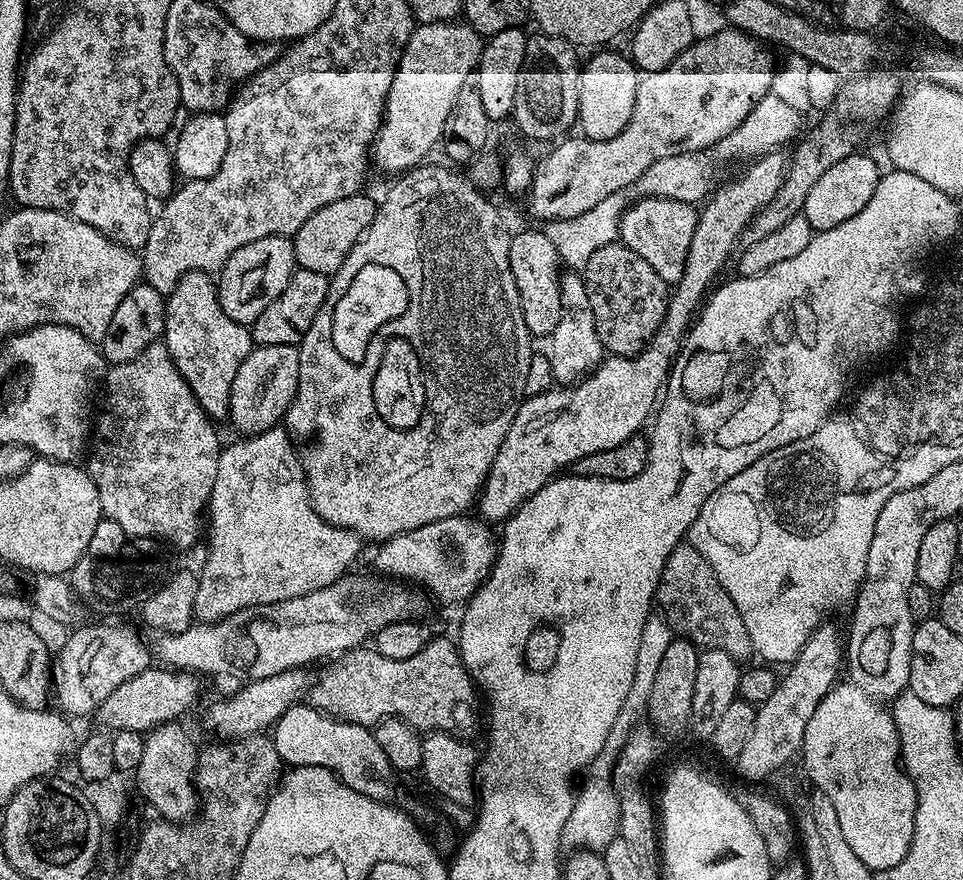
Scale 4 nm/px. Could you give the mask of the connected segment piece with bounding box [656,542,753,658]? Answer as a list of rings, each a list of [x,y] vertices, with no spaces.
[[[681,542],[670,558],[666,558],[656,600],[659,611],[677,637],[691,640],[701,649],[717,648],[737,658],[753,655],[750,634],[742,622],[742,614],[738,614],[738,606],[734,606],[734,598],[726,594],[710,562],[691,544]]]

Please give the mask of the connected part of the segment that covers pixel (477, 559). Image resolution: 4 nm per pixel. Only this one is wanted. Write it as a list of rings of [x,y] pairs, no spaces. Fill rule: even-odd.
[[[468,514],[451,516],[445,520],[430,522],[426,526],[418,526],[414,530],[406,530],[394,538],[383,541],[377,547],[380,549],[376,552],[377,569],[375,568],[375,571],[387,574],[400,582],[411,582],[413,585],[421,584],[421,586],[416,586],[421,589],[429,588],[444,604],[458,603],[457,605],[459,605],[461,602],[467,601],[468,597],[473,596],[480,589],[480,585],[487,578],[498,551],[497,533],[495,531],[492,533],[488,529],[491,527],[483,519],[471,520],[470,517],[471,515]]]

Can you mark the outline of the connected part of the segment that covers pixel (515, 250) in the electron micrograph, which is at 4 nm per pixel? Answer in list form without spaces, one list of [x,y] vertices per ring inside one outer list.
[[[528,228],[525,232],[513,235],[510,239],[510,270],[514,274],[514,282],[518,286],[518,298],[522,302],[522,318],[526,318],[528,332],[533,338],[548,338],[559,318],[562,317],[562,294],[560,293],[560,277],[562,265],[558,250],[550,238],[546,238],[543,230],[536,232]]]

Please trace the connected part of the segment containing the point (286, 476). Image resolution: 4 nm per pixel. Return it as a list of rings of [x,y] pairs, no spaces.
[[[277,426],[245,435],[237,444],[221,451],[218,458],[218,478],[206,509],[206,540],[208,557],[204,569],[198,572],[198,594],[194,594],[192,611],[200,622],[215,622],[255,604],[273,604],[292,596],[310,594],[330,586],[349,571],[360,556],[362,537],[348,528],[328,524],[314,510],[308,497],[308,482],[304,479],[301,457],[292,449],[289,429]]]

